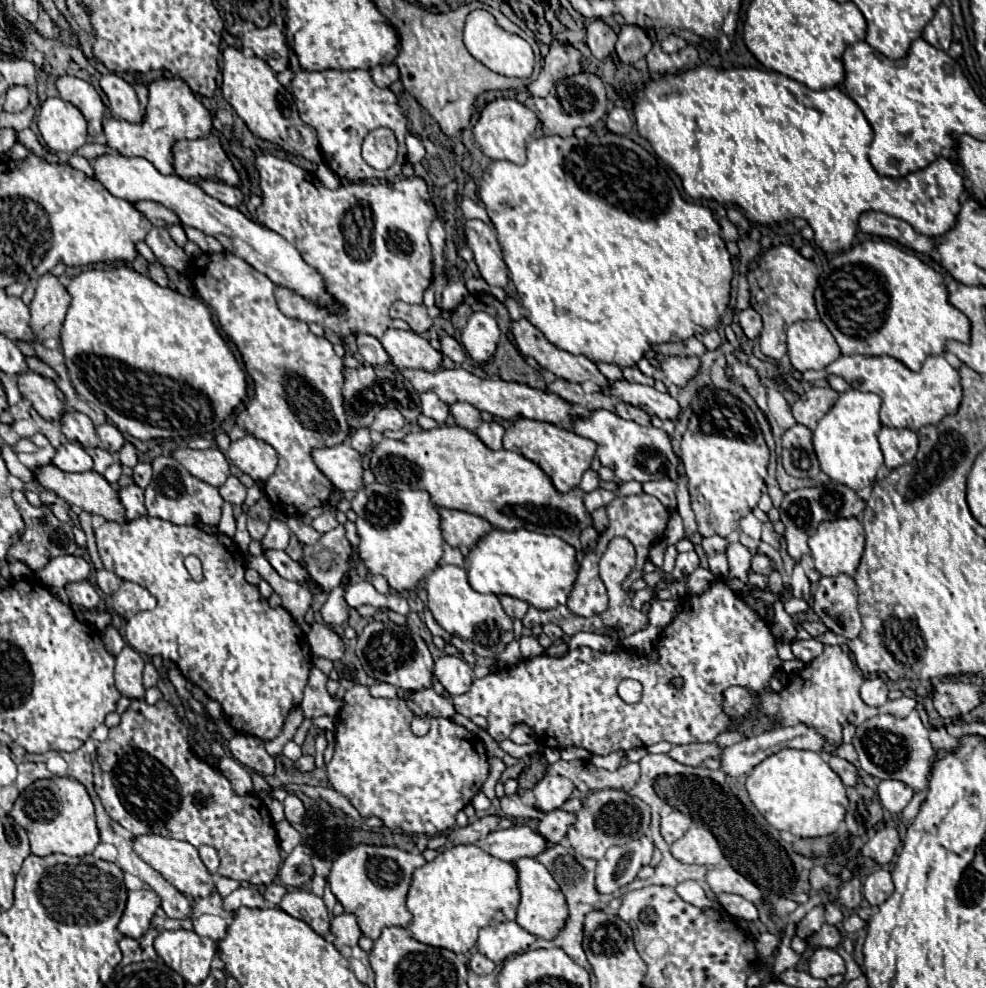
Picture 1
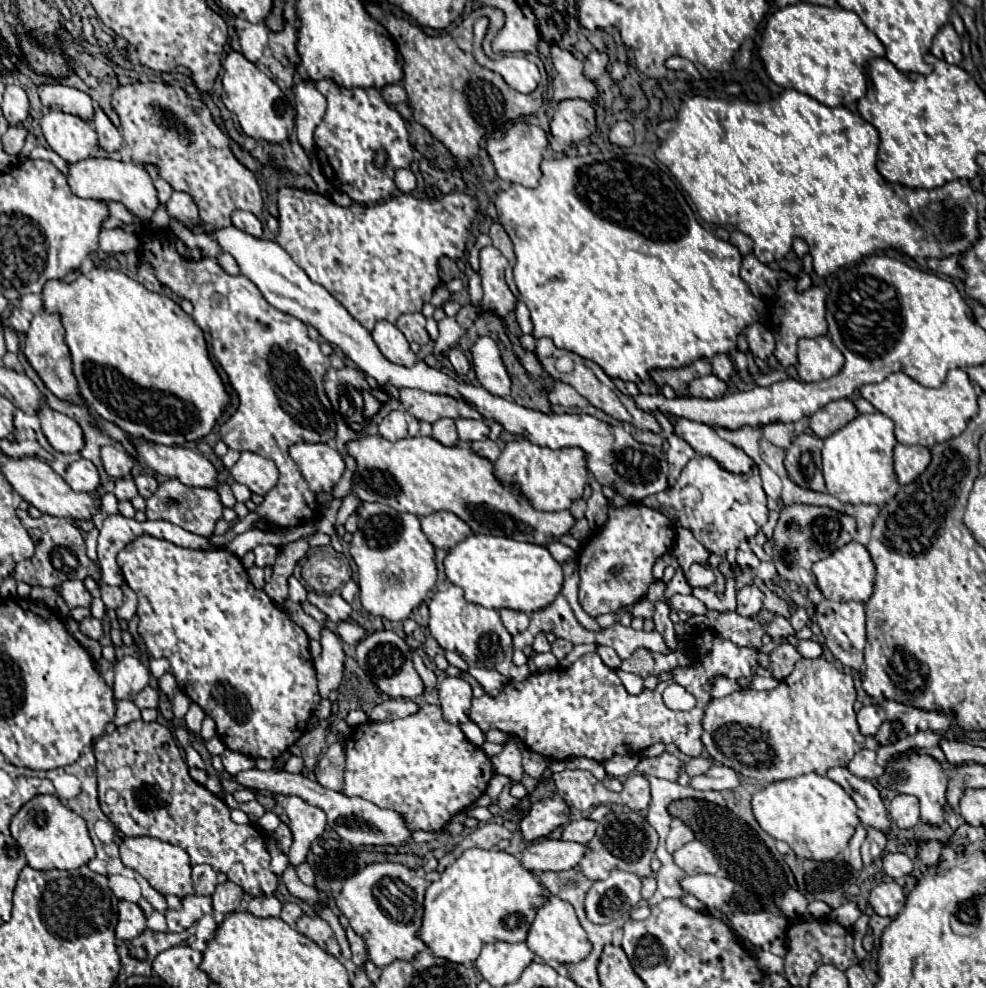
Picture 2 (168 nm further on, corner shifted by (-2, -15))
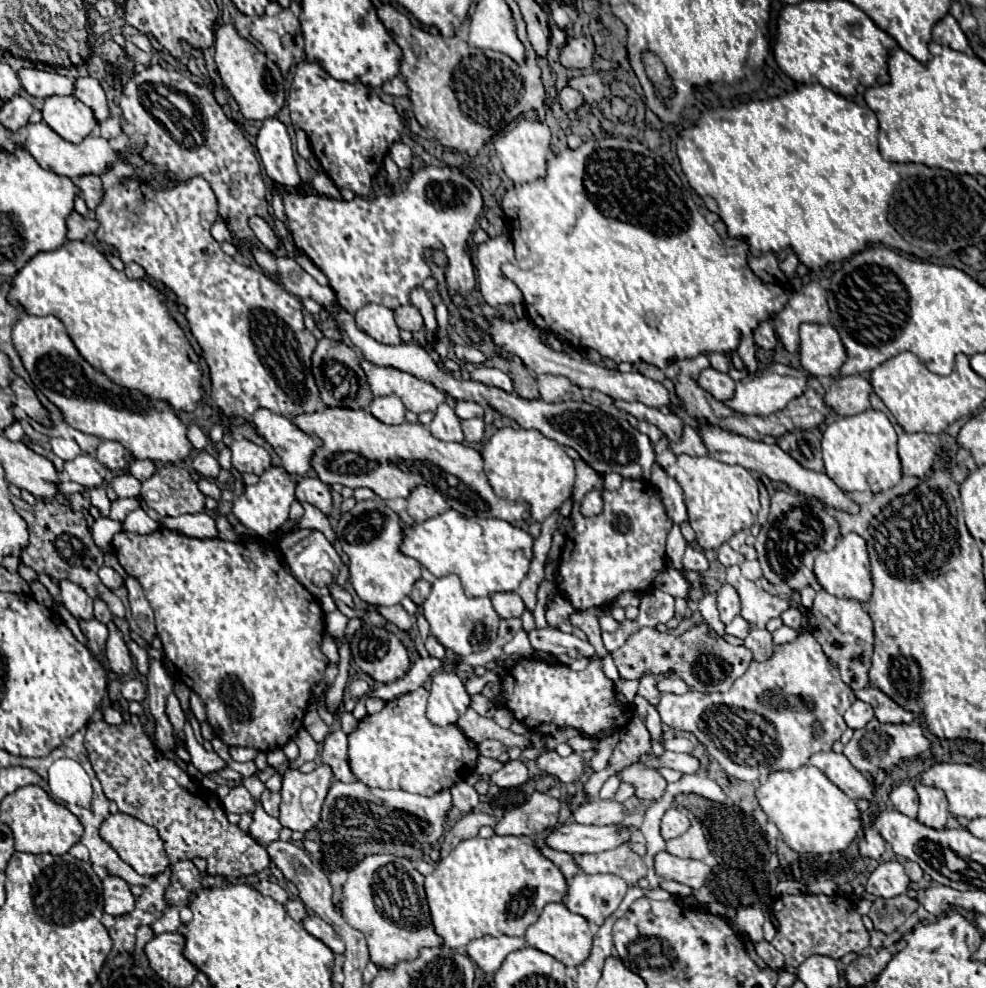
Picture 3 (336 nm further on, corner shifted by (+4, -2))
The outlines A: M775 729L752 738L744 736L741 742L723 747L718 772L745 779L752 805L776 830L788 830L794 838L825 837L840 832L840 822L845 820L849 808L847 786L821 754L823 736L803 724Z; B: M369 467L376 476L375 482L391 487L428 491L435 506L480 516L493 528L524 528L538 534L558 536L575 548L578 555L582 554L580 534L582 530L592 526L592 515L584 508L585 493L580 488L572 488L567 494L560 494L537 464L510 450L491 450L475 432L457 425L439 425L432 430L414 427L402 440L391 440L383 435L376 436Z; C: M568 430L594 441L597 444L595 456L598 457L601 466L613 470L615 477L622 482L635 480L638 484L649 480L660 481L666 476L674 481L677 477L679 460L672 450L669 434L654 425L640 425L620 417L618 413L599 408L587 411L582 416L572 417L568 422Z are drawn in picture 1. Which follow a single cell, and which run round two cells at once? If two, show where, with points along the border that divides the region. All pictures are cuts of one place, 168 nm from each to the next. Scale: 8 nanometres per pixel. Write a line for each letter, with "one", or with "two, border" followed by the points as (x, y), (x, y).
A: two, border (820, 753), (813, 750), (785, 747), (758, 763), (745, 778)
B: one
C: one

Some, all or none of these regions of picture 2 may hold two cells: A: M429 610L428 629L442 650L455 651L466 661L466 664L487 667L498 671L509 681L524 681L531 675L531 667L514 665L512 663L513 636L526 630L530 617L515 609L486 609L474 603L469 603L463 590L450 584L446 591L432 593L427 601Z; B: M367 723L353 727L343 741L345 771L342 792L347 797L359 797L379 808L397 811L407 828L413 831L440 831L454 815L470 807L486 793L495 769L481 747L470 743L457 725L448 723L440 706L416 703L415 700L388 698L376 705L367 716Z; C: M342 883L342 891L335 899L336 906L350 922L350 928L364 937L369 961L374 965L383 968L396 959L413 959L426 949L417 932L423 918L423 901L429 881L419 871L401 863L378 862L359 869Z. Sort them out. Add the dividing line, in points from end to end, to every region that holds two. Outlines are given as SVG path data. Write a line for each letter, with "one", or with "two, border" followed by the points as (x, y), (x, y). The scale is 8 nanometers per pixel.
A: two, border (499, 610), (498, 614), (501, 622), (512, 636)
B: two, border (421, 705), (413, 714), (407, 716), (385, 721), (368, 719)
C: one

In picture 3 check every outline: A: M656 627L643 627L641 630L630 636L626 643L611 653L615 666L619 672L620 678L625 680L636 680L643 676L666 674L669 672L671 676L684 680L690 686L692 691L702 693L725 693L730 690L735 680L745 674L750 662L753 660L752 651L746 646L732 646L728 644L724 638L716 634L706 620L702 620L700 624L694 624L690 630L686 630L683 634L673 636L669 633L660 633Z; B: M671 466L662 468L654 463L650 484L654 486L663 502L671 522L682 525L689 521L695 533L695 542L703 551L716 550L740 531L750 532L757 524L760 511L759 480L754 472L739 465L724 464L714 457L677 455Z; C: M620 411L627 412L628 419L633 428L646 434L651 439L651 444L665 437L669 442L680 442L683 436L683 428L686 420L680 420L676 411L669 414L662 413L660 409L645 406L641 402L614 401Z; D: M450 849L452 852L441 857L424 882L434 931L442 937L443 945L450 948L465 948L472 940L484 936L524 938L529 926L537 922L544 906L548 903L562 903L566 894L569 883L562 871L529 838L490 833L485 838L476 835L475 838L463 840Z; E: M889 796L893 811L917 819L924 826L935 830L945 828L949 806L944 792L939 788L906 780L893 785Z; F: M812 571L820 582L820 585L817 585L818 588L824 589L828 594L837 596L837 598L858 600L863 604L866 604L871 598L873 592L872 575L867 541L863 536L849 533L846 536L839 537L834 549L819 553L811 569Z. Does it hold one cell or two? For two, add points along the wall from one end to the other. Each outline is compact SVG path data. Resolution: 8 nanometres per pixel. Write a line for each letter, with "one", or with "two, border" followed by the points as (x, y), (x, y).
A: one
B: two, border (665, 468), (665, 471), (681, 487), (689, 520)
C: two, border (628, 416), (635, 416), (638, 419), (651, 423), (663, 436)
D: one
E: two, border (913, 782), (913, 788), (918, 797), (917, 818)
F: one

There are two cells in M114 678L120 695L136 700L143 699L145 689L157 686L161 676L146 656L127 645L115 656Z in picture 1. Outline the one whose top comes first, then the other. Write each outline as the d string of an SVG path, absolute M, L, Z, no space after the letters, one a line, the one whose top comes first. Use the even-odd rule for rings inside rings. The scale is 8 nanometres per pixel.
M129 645L124 646L118 656L115 656L115 685L121 696L131 700L143 699L145 694L143 671L146 660L146 656Z
M146 660L145 668L143 671L143 686L144 689L152 688L152 686L157 686L158 680L161 679L161 676L159 675L159 672L156 670L156 668L153 666L152 662L150 660Z

